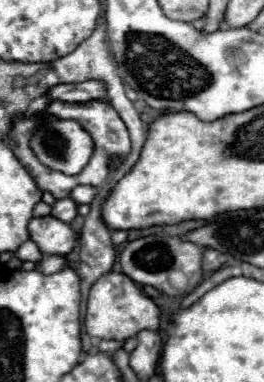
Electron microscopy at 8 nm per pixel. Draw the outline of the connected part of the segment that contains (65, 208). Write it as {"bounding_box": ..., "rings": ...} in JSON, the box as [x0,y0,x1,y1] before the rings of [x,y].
{"bounding_box":[51,198,77,222],"rings":[[[71,198],[57,200],[57,202],[53,204],[51,216],[53,216],[53,218],[59,218],[61,222],[71,222],[71,220],[77,216],[77,204],[75,204]]]}

